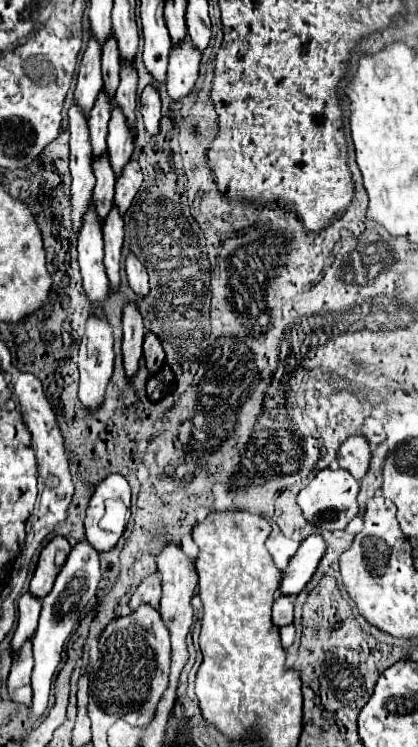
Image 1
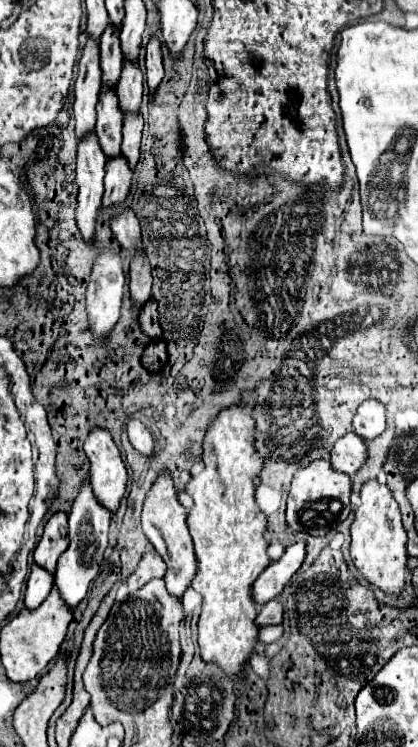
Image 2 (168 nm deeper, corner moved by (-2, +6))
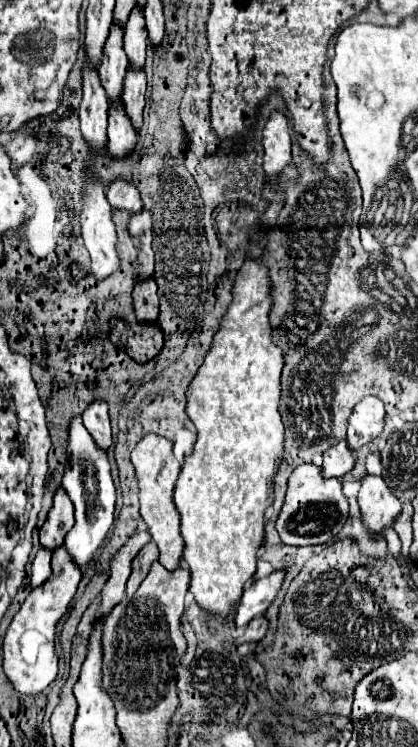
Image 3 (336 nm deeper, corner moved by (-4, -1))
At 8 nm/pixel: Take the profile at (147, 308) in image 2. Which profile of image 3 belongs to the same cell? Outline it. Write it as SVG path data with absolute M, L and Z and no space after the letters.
M155 280L137 282L133 290L133 308L139 324L155 324L159 316L159 296Z

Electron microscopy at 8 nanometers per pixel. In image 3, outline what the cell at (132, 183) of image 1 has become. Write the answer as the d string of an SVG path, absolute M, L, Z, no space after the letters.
M127 68L127 76L123 82L123 104L127 108L127 116L131 116L133 128L139 132L145 106L145 72L135 72Z

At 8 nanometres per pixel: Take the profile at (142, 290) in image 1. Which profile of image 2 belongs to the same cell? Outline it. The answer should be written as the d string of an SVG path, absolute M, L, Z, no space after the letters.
M125 209L111 217L111 231L117 237L117 241L131 253L141 249L141 229L133 209Z

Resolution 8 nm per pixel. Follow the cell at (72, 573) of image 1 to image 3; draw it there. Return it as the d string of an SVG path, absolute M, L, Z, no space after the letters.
M73 418L69 428L69 464L65 468L63 476L63 488L69 494L73 506L75 506L75 526L67 534L65 548L71 560L75 560L75 566L85 572L89 564L95 558L95 552L101 548L103 540L107 538L109 528L115 520L115 486L107 462L107 454L99 450L91 438L91 434L85 430L81 418Z

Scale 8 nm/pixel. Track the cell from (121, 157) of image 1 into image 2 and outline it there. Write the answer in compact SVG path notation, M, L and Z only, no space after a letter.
M125 61L123 63L123 73L121 79L117 83L117 95L121 101L121 109L123 113L127 113L129 109L137 109L141 105L141 93L143 93L143 73L139 63L131 63Z

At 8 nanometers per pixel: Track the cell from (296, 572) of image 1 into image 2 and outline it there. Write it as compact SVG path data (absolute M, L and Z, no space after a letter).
M305 543L289 545L281 559L273 561L253 583L251 597L257 605L263 605L271 599L277 599L285 583L291 579L291 575L301 567L305 559Z

